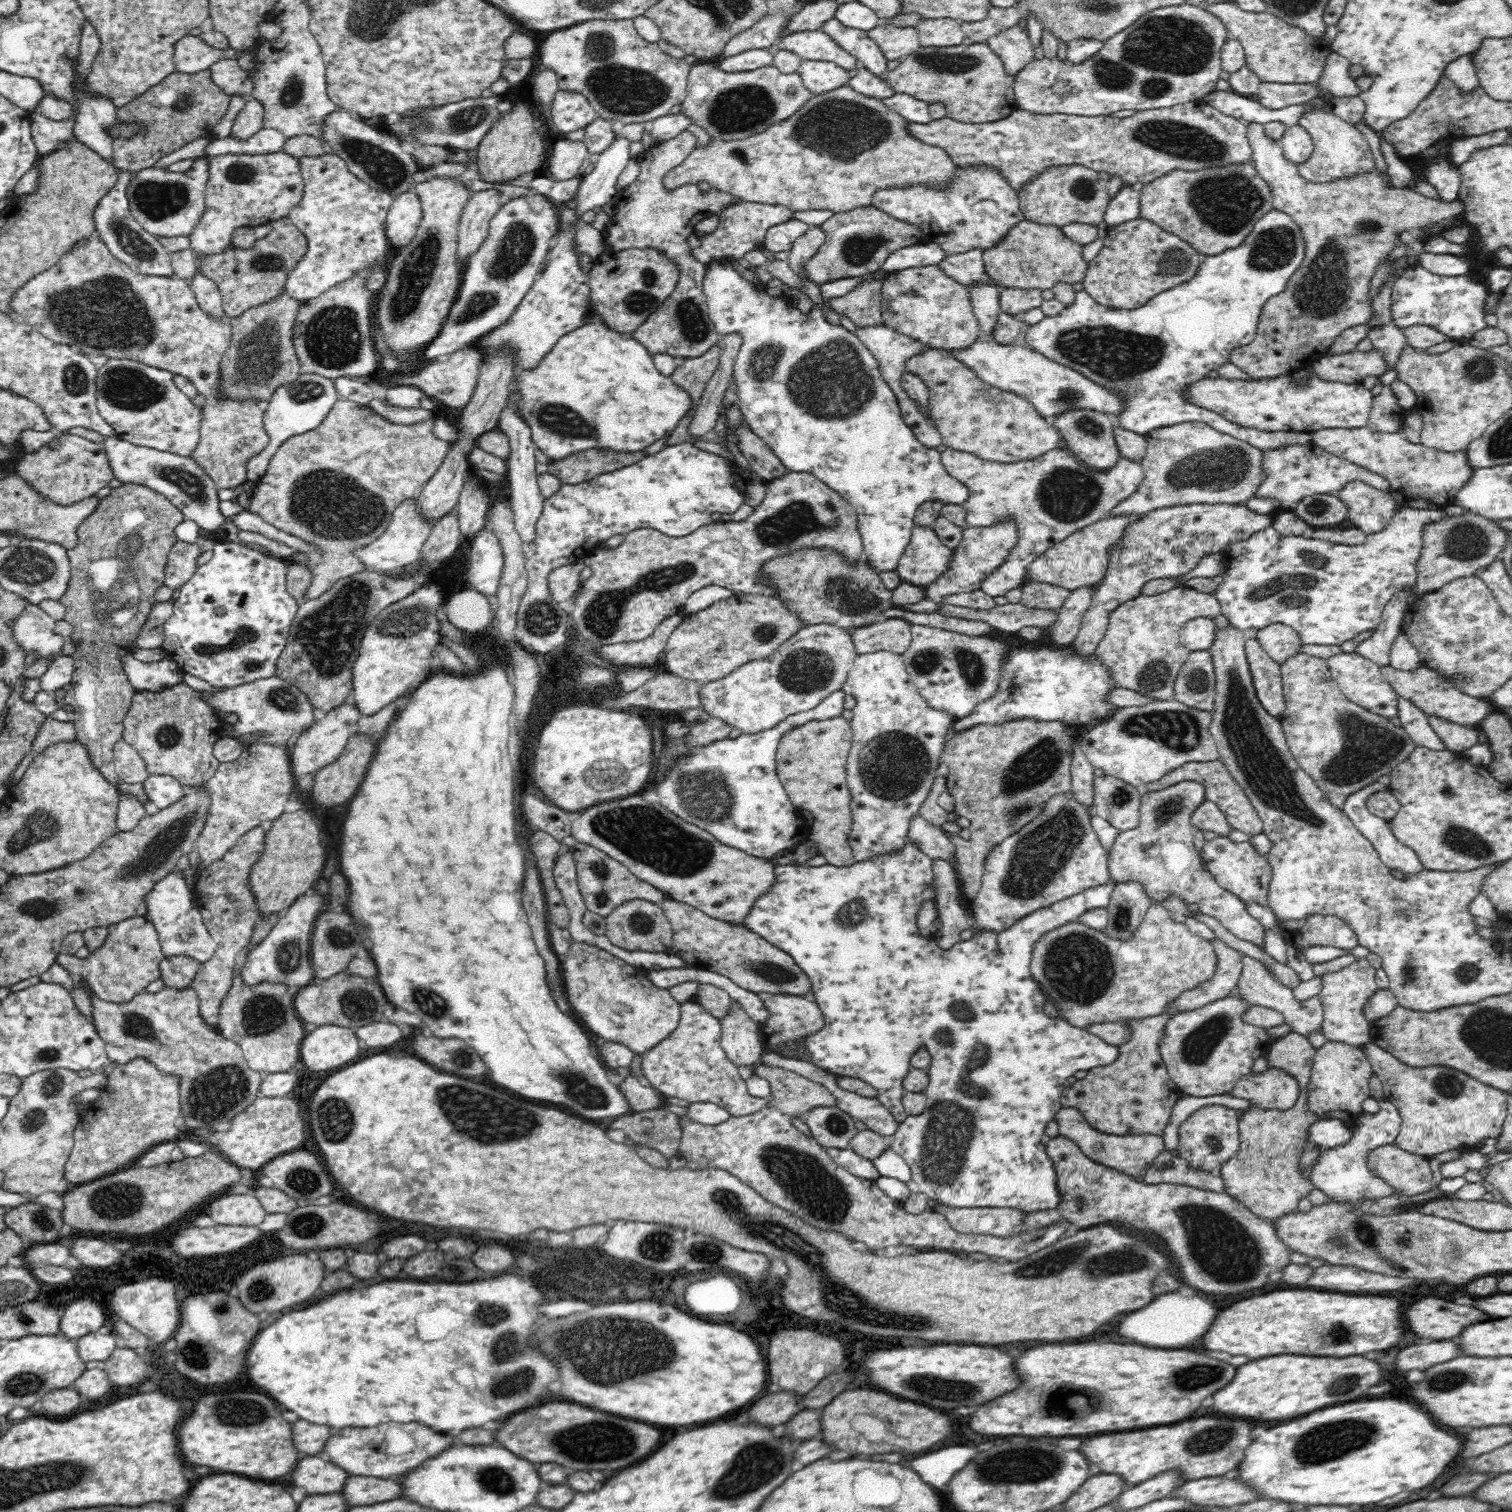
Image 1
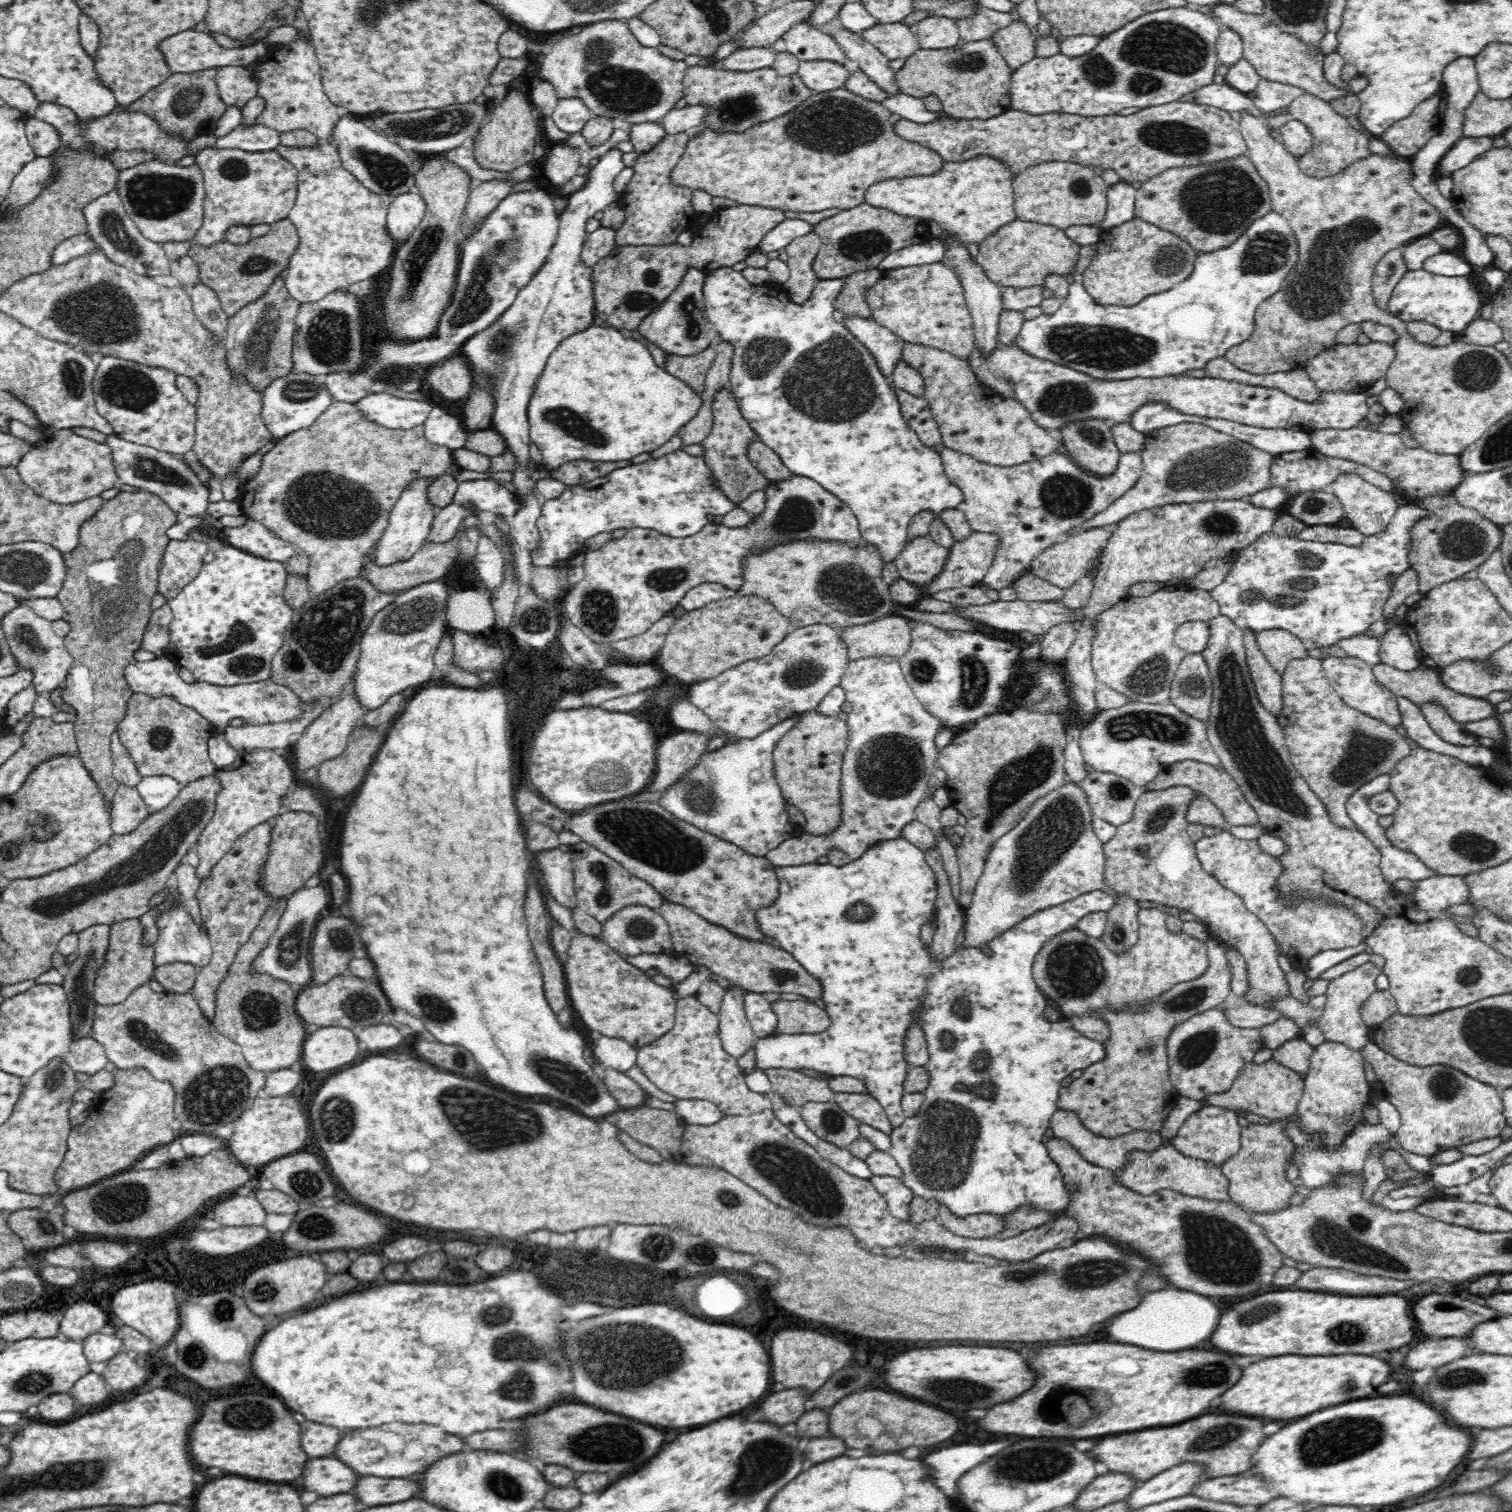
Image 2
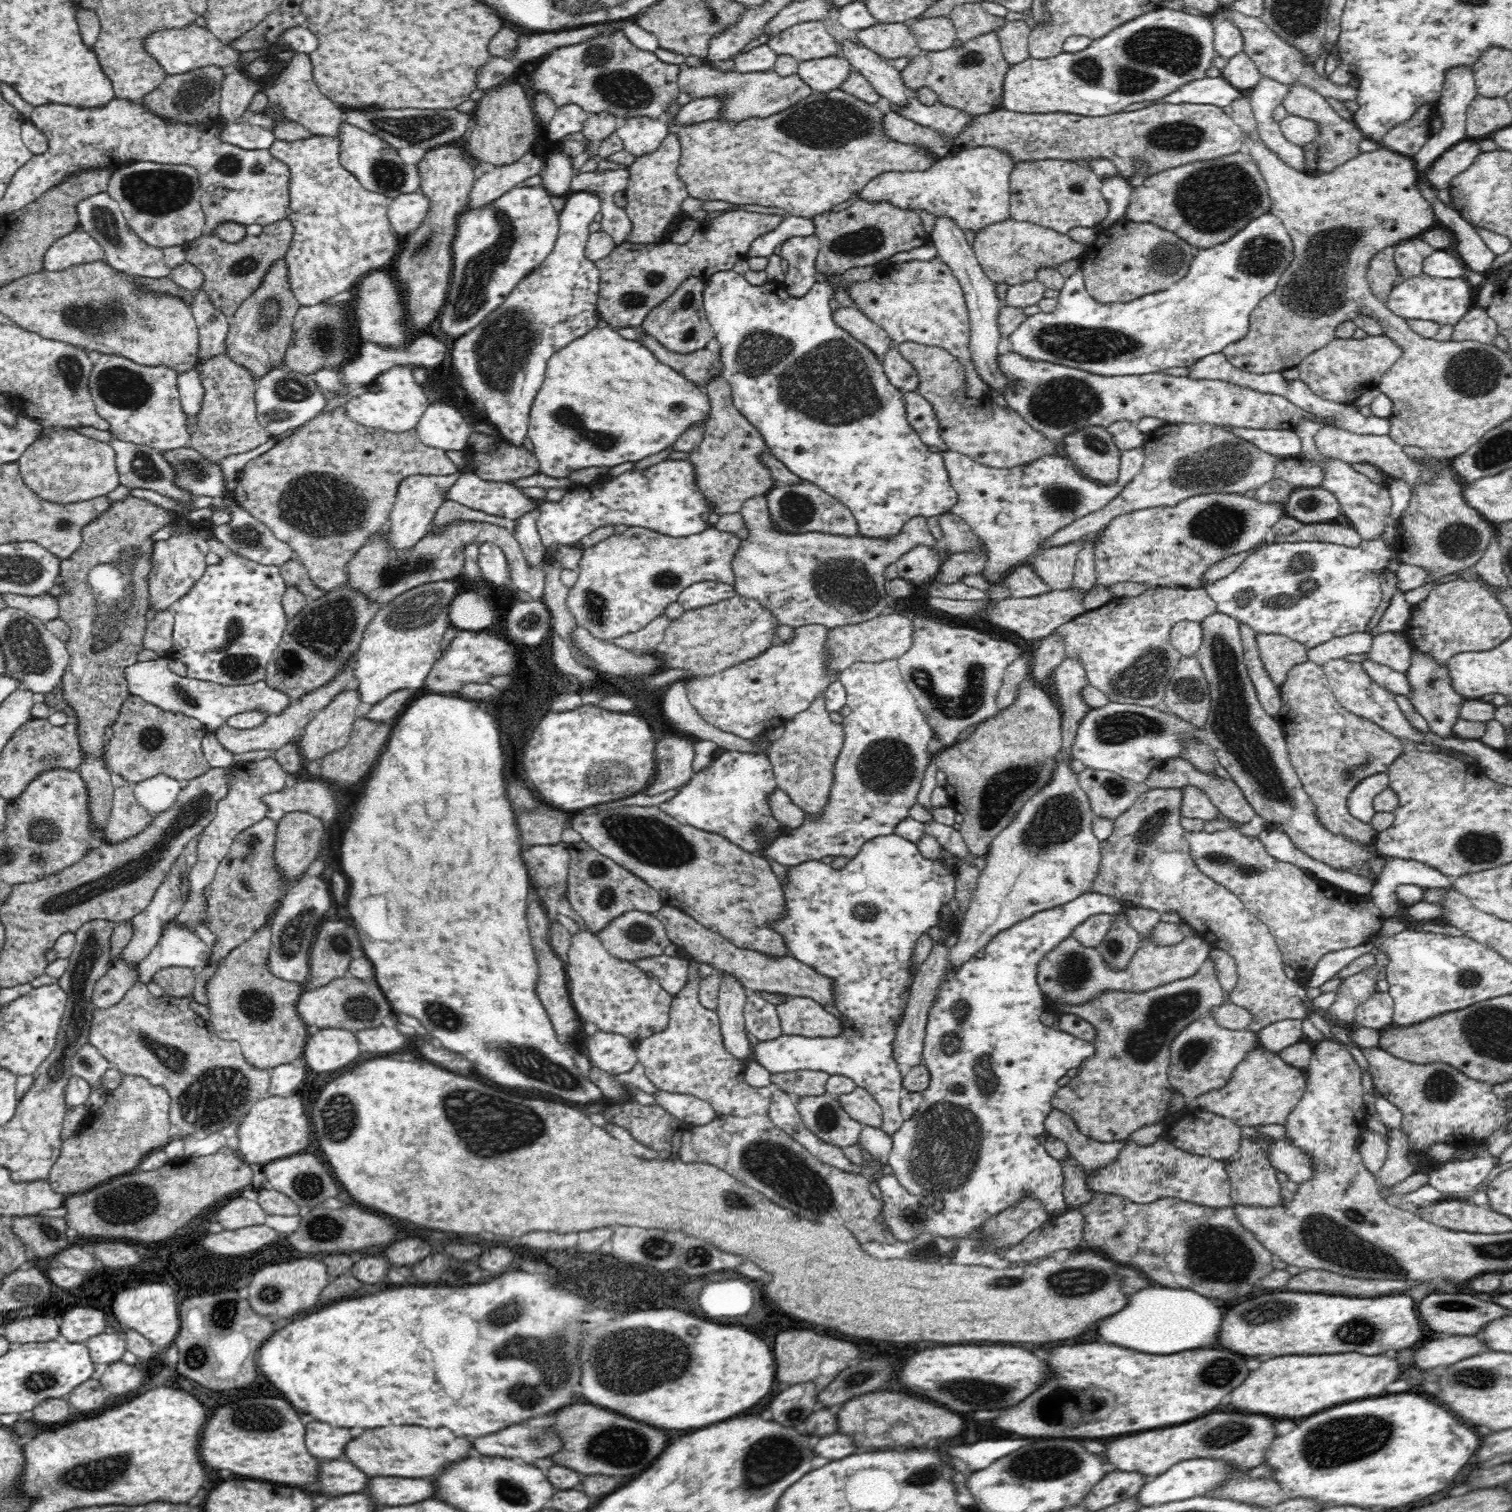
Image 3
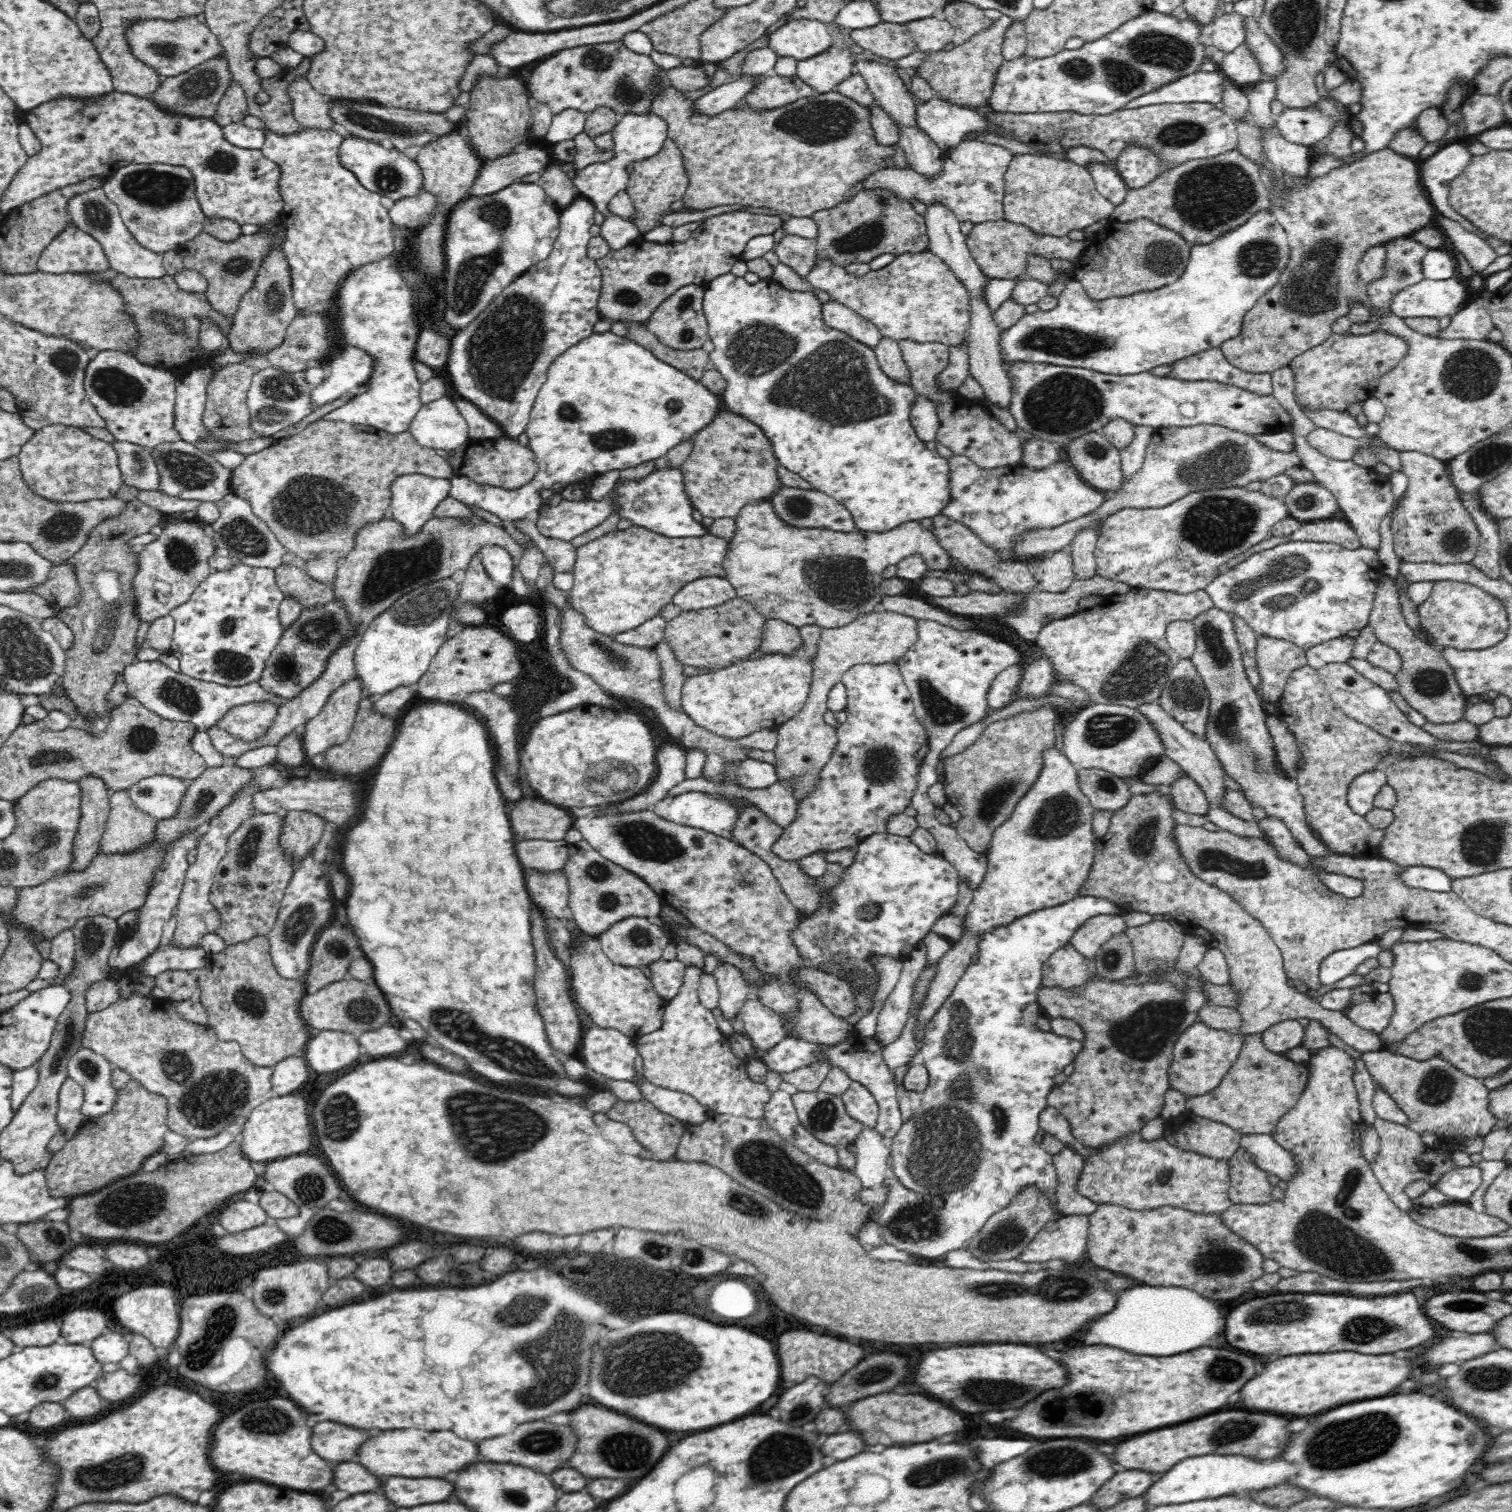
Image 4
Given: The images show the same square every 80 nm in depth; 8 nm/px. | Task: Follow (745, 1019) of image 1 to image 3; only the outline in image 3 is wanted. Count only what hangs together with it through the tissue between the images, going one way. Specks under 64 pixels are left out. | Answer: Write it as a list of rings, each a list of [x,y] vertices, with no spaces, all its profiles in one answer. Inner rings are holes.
[[[728,974],[719,975],[721,985],[716,1011],[719,1016],[722,1042],[730,1054],[743,1059],[752,1054],[750,1036],[743,1015],[749,991],[736,977]]]

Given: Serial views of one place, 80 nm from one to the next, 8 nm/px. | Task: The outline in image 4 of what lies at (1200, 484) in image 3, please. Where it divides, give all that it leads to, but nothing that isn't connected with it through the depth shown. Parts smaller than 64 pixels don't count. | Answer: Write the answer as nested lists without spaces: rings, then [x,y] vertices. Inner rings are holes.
[[[1198,424],[1153,429],[1144,464],[1140,470],[1128,478],[1118,491],[1112,493],[1098,510],[1063,526],[1056,526],[1052,530],[1034,530],[1026,533],[1015,548],[1015,552],[1022,557],[1058,552],[1072,542],[1075,534],[1082,530],[1101,527],[1112,514],[1122,509],[1160,508],[1192,492],[1246,488],[1249,483],[1265,482],[1284,473],[1287,467],[1300,464],[1297,452],[1292,454],[1273,452],[1256,441],[1252,435],[1230,430],[1224,426]]]

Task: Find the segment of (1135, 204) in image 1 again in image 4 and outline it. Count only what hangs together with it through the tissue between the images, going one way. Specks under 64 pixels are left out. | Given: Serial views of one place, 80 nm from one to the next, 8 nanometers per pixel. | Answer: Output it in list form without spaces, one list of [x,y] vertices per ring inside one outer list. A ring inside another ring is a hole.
[[[1098,163],[1090,165],[1087,169],[1093,175],[1097,191],[1104,195],[1114,208],[1124,202],[1129,188],[1114,166]]]

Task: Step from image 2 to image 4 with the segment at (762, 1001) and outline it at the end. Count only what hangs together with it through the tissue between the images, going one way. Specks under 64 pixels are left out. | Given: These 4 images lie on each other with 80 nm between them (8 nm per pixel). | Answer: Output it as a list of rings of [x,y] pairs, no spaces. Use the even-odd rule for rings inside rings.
[[[759,999],[747,1000],[741,1008],[740,1018],[748,1038],[752,1041],[756,1058],[760,1052],[766,1052],[787,1036],[779,1014],[773,1012]]]

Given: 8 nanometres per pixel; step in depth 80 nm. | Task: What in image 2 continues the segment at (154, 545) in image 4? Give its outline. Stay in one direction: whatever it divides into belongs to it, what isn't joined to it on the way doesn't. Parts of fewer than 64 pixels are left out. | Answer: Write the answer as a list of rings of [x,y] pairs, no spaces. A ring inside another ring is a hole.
[[[196,536],[188,540],[171,540],[163,554],[159,570],[157,592],[167,598],[176,597],[202,569],[202,558],[208,552],[204,541],[196,541]]]

